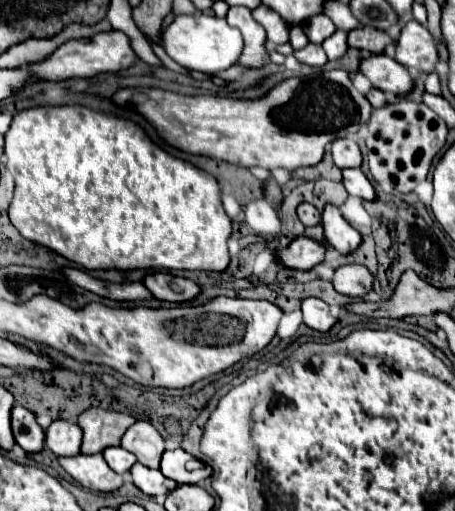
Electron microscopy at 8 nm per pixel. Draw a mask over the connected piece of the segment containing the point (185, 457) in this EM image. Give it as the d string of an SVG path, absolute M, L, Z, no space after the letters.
M174 449L174 451L166 451L162 455L160 471L168 479L174 479L176 483L200 483L206 477L210 477L212 467L198 461L184 449Z

